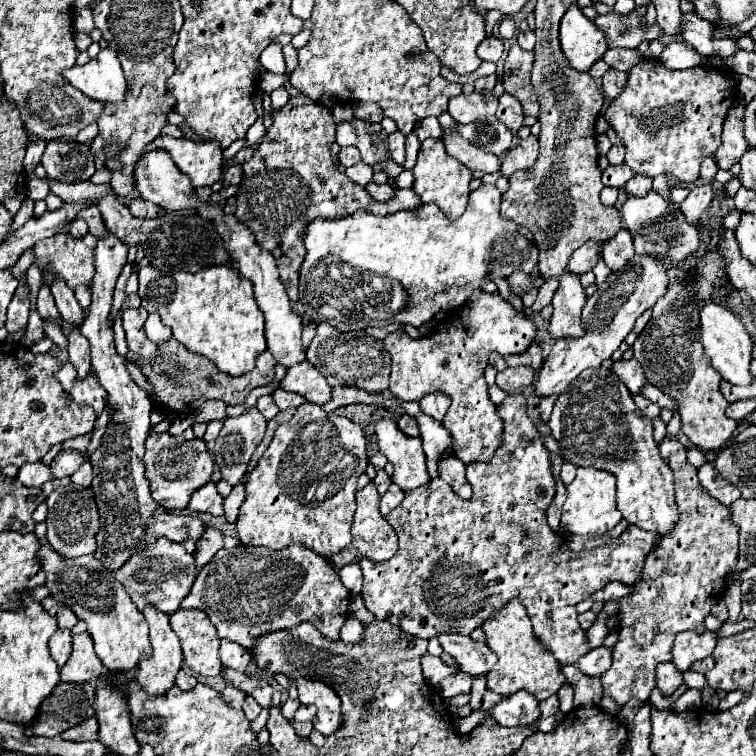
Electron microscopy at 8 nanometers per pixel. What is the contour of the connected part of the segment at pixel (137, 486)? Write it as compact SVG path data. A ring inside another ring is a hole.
M106 230L104 236L98 238L98 244L94 248L96 274L90 286L92 306L90 306L90 290L86 290L84 286L74 290L80 306L88 312L84 324L80 326L80 332L88 338L92 348L92 370L96 372L102 388L108 392L108 404L112 404L112 420L108 422L108 432L104 432L104 444L100 444L100 448L90 456L94 468L92 492L96 496L100 524L102 524L100 532L96 534L96 540L100 544L94 556L104 566L108 564L122 566L134 552L152 546L158 536L166 536L174 542L184 542L186 538L198 540L204 532L202 520L198 516L166 512L164 508L160 508L160 504L156 504L150 498L150 488L148 488L142 458L144 458L144 442L150 430L150 410L154 408L154 404L150 402L150 396L144 390L140 390L130 378L124 366L124 358L120 358L114 350L112 328L106 326L112 308L112 290L116 286L122 266L126 264L126 254L128 254L128 246Z

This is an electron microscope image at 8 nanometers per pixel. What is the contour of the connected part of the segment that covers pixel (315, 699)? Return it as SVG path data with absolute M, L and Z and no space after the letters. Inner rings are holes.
M300 678L296 680L296 688L300 694L300 702L302 704L314 704L318 708L316 718L312 720L314 730L318 730L322 736L332 736L338 728L342 728L342 712L340 712L340 698L338 694L318 682L318 680L310 680L310 678Z

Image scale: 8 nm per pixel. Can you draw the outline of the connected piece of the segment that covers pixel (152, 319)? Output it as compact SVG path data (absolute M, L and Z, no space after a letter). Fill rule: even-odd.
M156 314L148 316L148 320L144 324L144 332L146 332L148 340L154 342L154 344L164 344L164 342L168 342L172 338L170 328L164 326L162 320L160 320L160 316L156 316Z

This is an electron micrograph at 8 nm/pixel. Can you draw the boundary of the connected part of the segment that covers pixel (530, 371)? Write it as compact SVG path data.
M516 366L516 368L506 368L504 372L498 372L496 386L502 388L506 394L520 394L532 384L532 380L534 380L534 368Z

